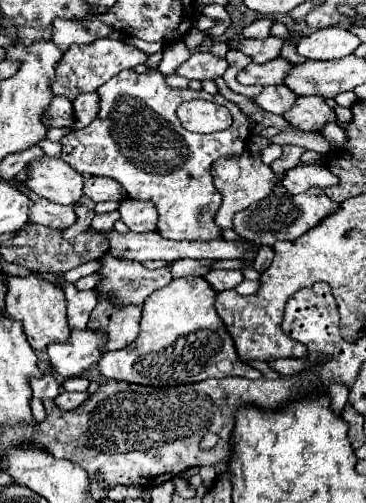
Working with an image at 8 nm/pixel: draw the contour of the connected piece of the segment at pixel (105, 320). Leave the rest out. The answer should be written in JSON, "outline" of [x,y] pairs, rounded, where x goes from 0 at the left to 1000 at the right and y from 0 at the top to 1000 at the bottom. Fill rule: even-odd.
{"outline":[[[273,586],[268,606],[257,610],[240,654],[290,658],[295,682],[284,698],[317,698],[355,686],[377,670],[383,654],[383,618],[377,606],[328,606],[301,586]]]}

